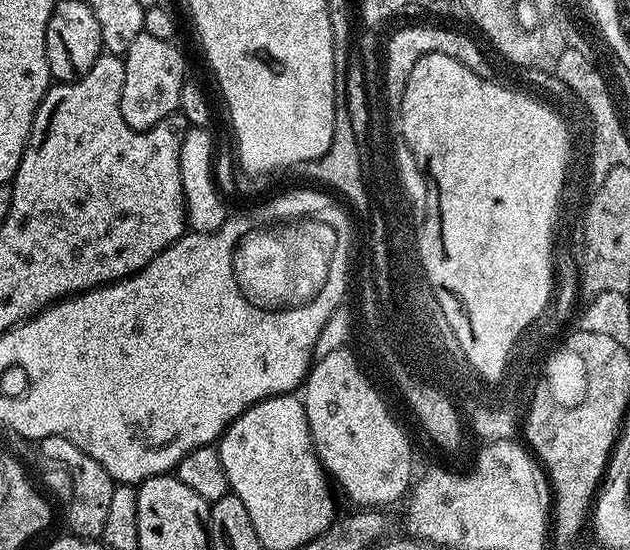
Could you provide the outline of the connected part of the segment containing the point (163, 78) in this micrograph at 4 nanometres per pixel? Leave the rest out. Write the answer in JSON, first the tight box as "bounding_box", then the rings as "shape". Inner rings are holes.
{"bounding_box":[121,32,187,129],"shape":[[[141,32],[137,39],[133,39],[133,43],[129,43],[126,53],[122,54],[125,87],[121,87],[121,115],[131,129],[151,129],[161,123],[161,119],[179,109],[181,87],[185,80],[183,72],[187,65],[177,46],[178,44]]]}

